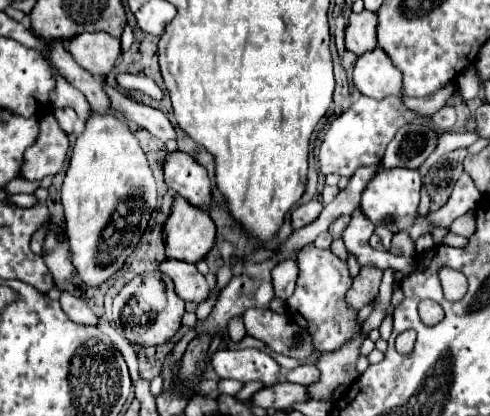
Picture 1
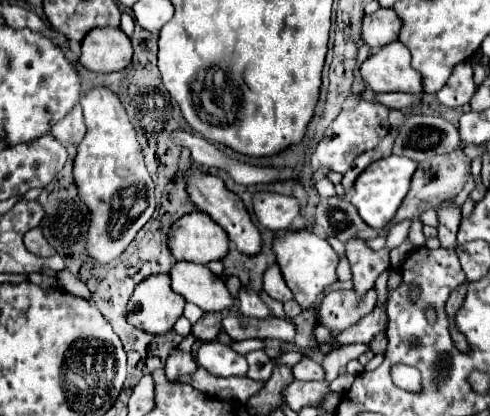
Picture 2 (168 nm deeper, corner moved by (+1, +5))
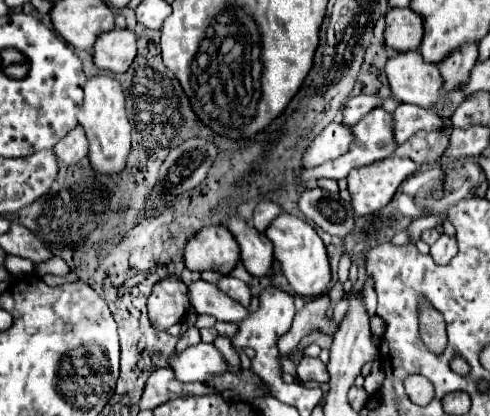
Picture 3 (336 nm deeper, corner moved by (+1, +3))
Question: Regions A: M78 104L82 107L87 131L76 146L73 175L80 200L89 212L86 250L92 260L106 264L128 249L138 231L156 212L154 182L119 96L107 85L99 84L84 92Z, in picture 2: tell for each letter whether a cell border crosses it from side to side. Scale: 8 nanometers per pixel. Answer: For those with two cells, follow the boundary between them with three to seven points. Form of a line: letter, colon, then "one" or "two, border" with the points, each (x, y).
A: one

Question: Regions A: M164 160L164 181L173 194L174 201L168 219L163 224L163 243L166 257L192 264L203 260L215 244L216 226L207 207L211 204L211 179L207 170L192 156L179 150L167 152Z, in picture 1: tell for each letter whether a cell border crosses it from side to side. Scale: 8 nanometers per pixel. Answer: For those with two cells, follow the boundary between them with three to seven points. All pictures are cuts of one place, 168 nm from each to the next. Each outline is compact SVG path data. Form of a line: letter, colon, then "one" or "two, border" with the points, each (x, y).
A: two, border (173, 194), (177, 193), (185, 197), (192, 204), (205, 208)

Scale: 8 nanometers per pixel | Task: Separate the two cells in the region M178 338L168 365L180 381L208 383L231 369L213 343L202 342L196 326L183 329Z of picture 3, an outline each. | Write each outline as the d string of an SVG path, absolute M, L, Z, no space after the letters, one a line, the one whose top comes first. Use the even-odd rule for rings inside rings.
M196 326L183 329L178 338L179 341L176 344L177 347L175 347L174 354L179 354L179 352L183 353L183 351L187 350L189 347L194 346L194 344L202 342L199 330Z
M199 342L183 353L171 354L168 365L180 381L208 383L231 369L217 350L213 343Z

